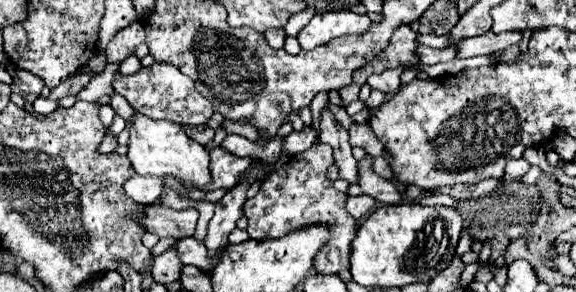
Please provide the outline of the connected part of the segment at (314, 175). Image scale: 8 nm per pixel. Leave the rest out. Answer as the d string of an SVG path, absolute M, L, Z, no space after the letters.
M315 144L307 152L291 158L281 168L273 170L267 180L261 184L259 192L245 202L243 214L249 220L249 236L255 240L285 236L293 230L311 224L327 224L331 228L331 240L323 246L323 250L315 258L315 266L319 272L345 272L349 268L349 254L351 254L351 240L357 232L357 220L347 214L345 202L347 194L337 192L333 182L327 178L327 168L333 164L331 146L329 144Z

